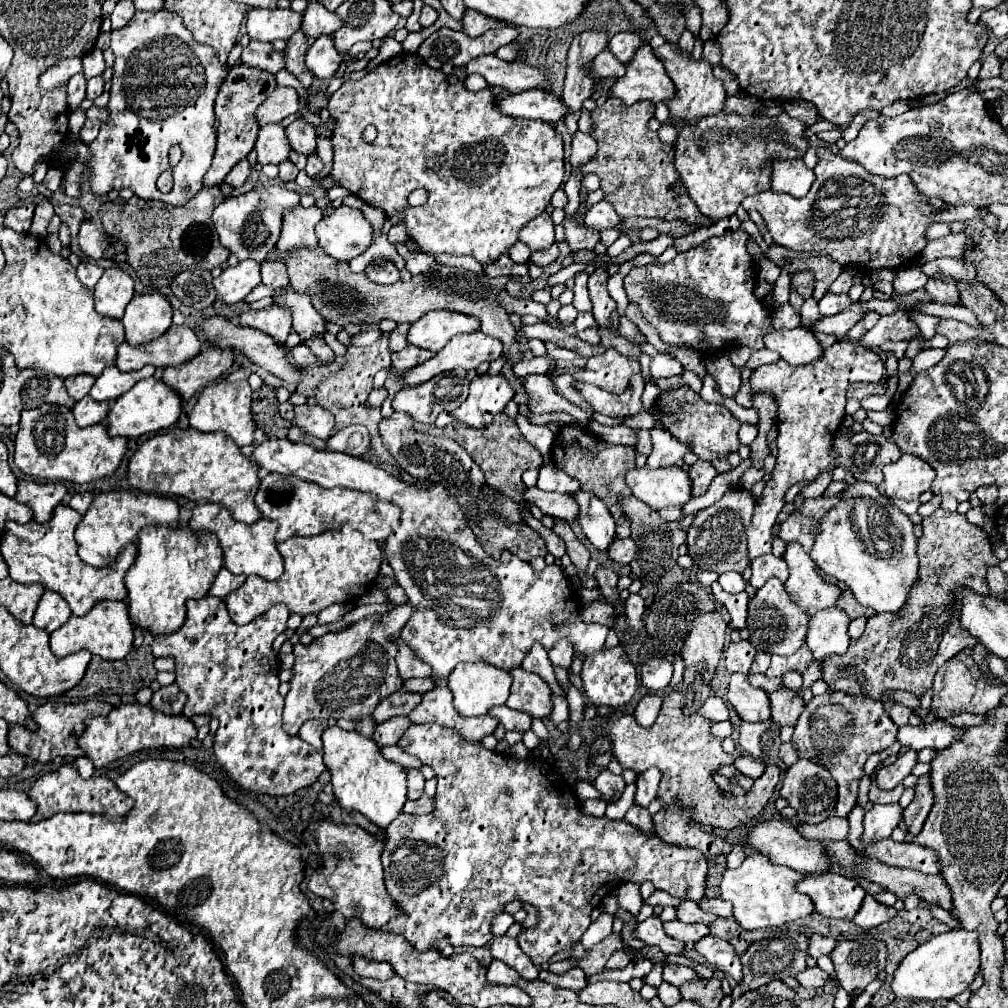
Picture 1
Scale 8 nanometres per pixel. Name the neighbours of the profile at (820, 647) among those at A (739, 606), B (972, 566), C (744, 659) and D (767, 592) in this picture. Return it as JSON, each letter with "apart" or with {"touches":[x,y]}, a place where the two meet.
{"A":"apart","B":{"touches":[838,654]},"C":"apart","D":{"touches":[806,630]}}

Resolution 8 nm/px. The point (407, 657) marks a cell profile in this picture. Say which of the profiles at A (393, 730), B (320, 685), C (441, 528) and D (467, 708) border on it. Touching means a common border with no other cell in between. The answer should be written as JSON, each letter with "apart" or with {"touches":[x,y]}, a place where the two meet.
{"A":"apart","B":{"touches":[396,654]},"C":{"touches":[417,655]},"D":"apart"}

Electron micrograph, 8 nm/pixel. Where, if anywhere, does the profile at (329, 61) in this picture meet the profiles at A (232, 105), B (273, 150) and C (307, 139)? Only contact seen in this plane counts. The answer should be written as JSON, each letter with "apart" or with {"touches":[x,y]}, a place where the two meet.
{"A":"apart","B":"apart","C":"apart"}

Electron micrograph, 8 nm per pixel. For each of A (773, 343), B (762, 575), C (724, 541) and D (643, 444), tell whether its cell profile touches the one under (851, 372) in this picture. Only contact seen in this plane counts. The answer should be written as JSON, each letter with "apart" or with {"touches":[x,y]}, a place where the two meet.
{"A":{"touches":[804,363]},"B":{"touches":[760,555]},"C":{"touches":[745,533]},"D":"apart"}

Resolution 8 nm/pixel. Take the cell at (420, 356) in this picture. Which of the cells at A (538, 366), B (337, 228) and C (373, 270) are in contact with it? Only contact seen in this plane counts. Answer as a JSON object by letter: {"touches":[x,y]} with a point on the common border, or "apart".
{"A":"apart","B":"apart","C":"apart"}

